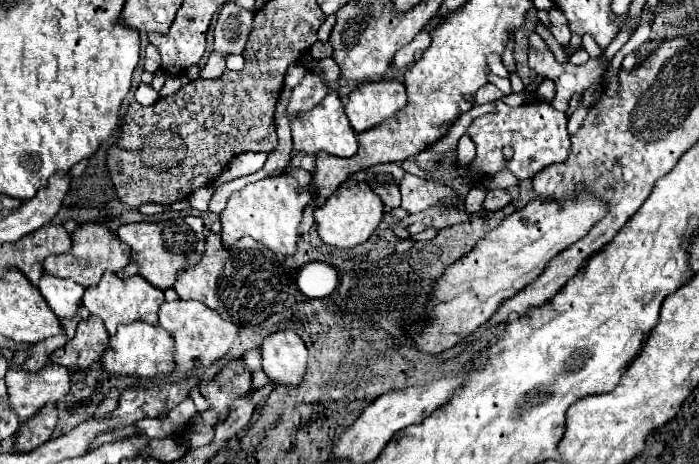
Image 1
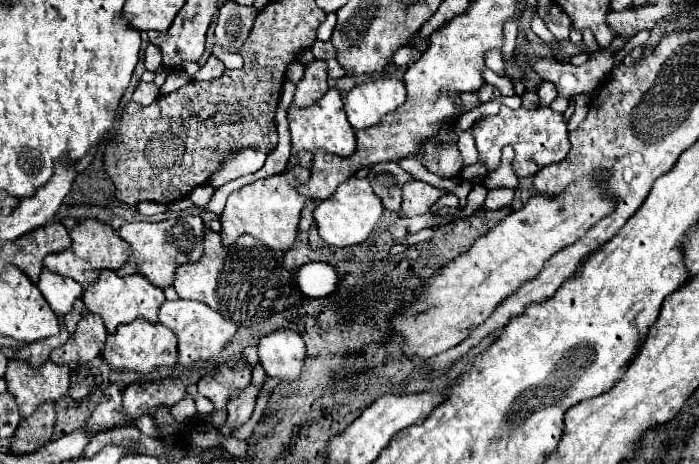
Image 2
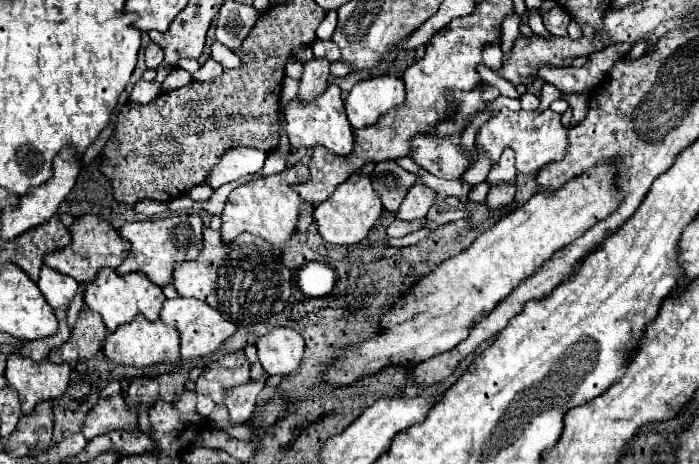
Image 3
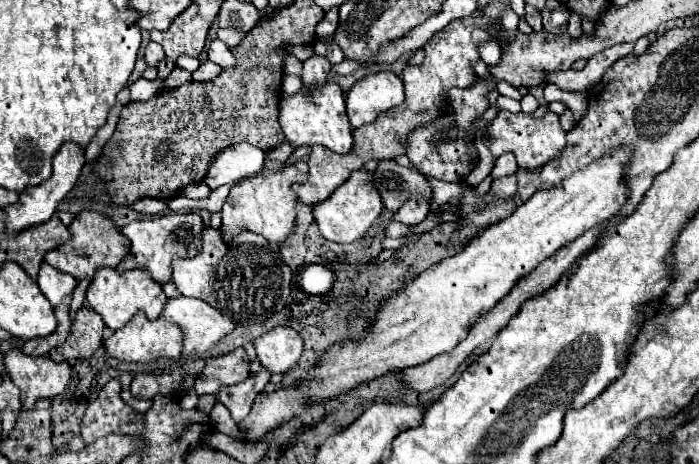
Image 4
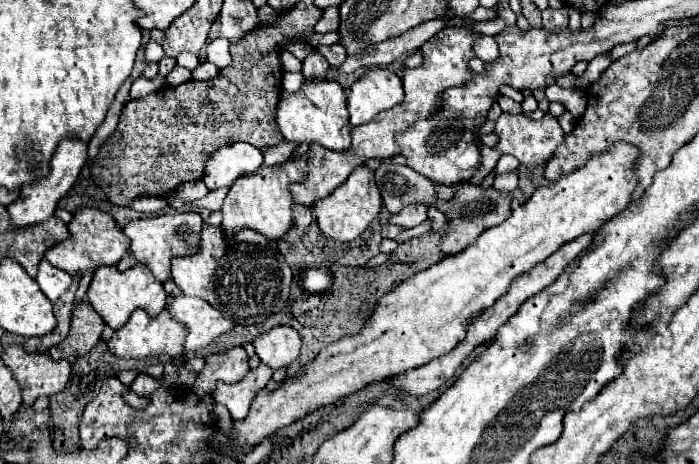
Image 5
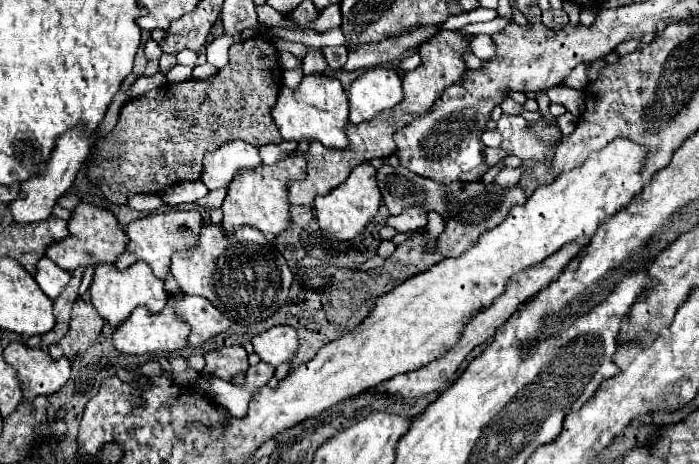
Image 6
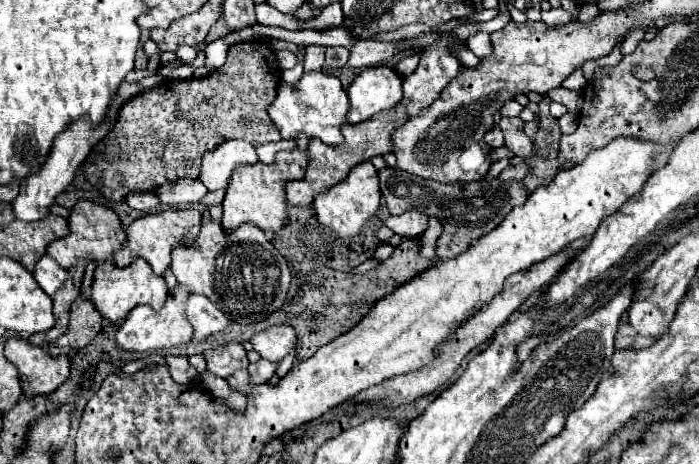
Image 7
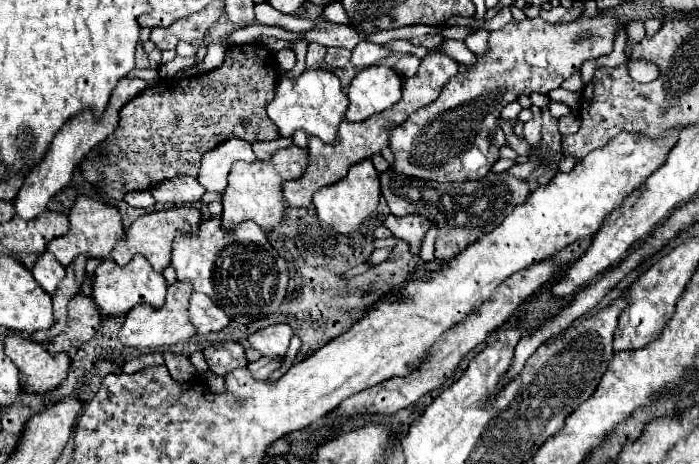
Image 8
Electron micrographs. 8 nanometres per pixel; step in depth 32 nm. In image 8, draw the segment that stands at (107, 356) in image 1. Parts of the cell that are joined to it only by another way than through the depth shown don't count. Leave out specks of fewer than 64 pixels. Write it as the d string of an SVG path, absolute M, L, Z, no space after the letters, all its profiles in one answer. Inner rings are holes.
M176 280L172 286L168 286L168 296L164 306L152 308L150 304L140 304L128 312L126 322L120 330L120 342L130 348L138 350L156 350L160 346L170 346L180 340L190 340L196 334L196 328L192 328L192 322L188 320L188 300L192 294L192 284Z

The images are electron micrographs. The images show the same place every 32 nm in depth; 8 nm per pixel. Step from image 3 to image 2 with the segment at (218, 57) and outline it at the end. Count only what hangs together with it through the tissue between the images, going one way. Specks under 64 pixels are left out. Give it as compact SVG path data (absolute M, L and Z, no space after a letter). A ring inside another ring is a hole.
M214 46L212 54L224 62L226 68L242 68L242 56L240 54L232 54L232 52L224 52L224 48Z

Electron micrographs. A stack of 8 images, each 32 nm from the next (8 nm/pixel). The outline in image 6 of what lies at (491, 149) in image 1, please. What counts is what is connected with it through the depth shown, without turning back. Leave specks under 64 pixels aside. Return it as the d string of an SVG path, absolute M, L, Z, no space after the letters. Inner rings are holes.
M502 116L498 120L498 130L502 134L502 148L518 156L522 162L544 160L552 144L560 142L562 134L554 124L526 122L522 116Z

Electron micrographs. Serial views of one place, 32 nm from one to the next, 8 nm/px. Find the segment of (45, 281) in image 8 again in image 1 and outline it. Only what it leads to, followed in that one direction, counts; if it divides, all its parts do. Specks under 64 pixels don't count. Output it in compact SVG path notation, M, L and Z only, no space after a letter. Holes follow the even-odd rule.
M46 272L40 278L38 290L42 292L48 306L60 320L72 318L78 312L78 302L82 300L84 294L84 288L80 284L58 276L48 276Z

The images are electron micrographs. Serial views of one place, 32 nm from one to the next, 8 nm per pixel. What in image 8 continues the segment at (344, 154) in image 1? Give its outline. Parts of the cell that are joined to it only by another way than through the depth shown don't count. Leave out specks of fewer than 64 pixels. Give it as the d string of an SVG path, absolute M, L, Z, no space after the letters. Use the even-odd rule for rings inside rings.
M306 68L300 76L288 78L286 70L280 70L274 98L268 102L268 116L278 126L280 136L288 138L296 130L304 130L308 136L318 136L326 144L338 140L338 124L348 108L348 96L340 88L340 80L324 68Z

